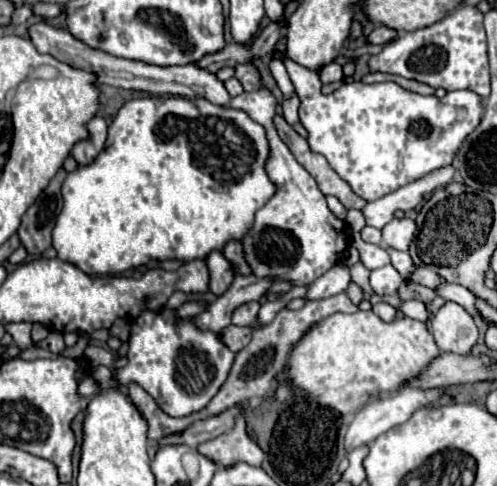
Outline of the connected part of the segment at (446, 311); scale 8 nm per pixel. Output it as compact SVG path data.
M447 301L431 321L435 343L441 351L469 355L477 343L479 331L473 317L461 307Z

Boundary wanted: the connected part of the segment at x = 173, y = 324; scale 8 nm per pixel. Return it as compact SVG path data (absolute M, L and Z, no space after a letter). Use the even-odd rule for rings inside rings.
M163 309L161 313L145 311L139 319L135 319L131 327L131 339L129 339L129 363L115 375L119 377L119 387L125 387L129 381L139 383L149 395L153 395L155 403L171 417L187 417L191 413L197 413L207 407L211 397L223 387L223 381L227 381L235 353L223 345L219 335L211 331L199 331L191 321L177 321L175 311Z

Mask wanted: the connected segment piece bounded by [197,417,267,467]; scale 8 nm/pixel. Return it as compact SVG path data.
M239 417L235 427L211 441L205 441L197 447L197 451L213 461L217 461L221 467L227 467L233 461L245 461L249 465L261 465L267 457L263 449L247 437L245 431L245 417Z

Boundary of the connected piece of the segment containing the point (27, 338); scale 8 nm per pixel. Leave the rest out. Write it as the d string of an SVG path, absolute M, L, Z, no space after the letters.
M5 323L5 331L11 333L11 337L19 349L35 347L35 341L31 339L31 325L29 323Z

